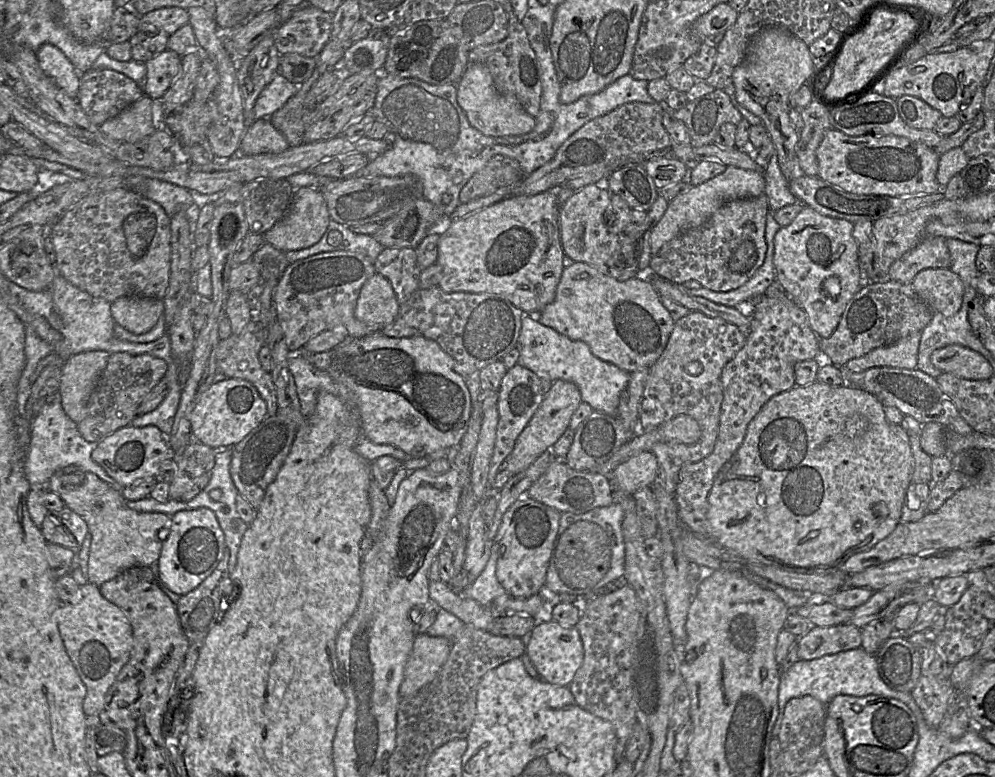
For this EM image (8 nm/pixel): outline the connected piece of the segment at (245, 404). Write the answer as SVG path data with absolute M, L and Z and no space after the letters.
M227 378L214 382L199 397L190 413L193 438L211 448L233 447L255 429L267 416L265 401L247 380Z

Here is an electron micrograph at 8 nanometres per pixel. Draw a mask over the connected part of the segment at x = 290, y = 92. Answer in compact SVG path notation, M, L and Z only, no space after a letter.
M278 72L259 94L248 123L261 118L269 119L275 111L298 92L298 86L300 85L293 84Z

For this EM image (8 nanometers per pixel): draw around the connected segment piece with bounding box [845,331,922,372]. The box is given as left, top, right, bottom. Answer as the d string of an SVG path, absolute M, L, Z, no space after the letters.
M918 331L893 344L875 348L862 357L850 360L845 367L853 372L874 367L913 370L917 367L921 335L922 331Z

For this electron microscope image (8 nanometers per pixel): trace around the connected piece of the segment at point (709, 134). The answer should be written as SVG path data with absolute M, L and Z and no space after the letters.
M715 89L688 102L681 109L674 111L673 116L686 125L693 147L713 143L721 125L738 125L743 119L723 89Z

